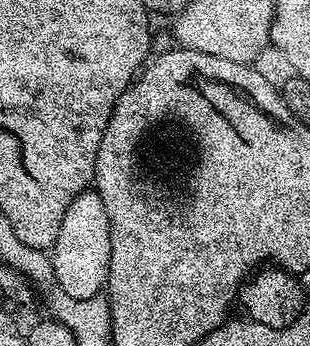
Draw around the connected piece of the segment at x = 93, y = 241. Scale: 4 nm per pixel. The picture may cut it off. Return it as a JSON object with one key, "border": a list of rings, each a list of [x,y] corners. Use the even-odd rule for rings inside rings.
{"border":[[[84,189],[67,207],[58,238],[50,249],[55,285],[70,298],[81,300],[99,295],[107,285],[111,249],[109,219],[102,198],[95,189]]]}

